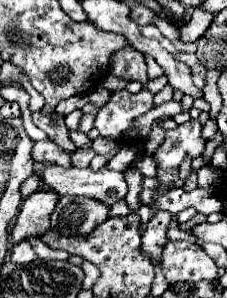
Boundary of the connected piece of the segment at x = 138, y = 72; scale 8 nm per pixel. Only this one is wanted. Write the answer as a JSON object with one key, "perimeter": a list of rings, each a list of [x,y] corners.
{"perimeter":[[[129,43],[125,49],[119,49],[111,57],[111,73],[129,81],[141,81],[143,85],[150,80],[147,75],[147,65],[143,53],[133,49]]]}

